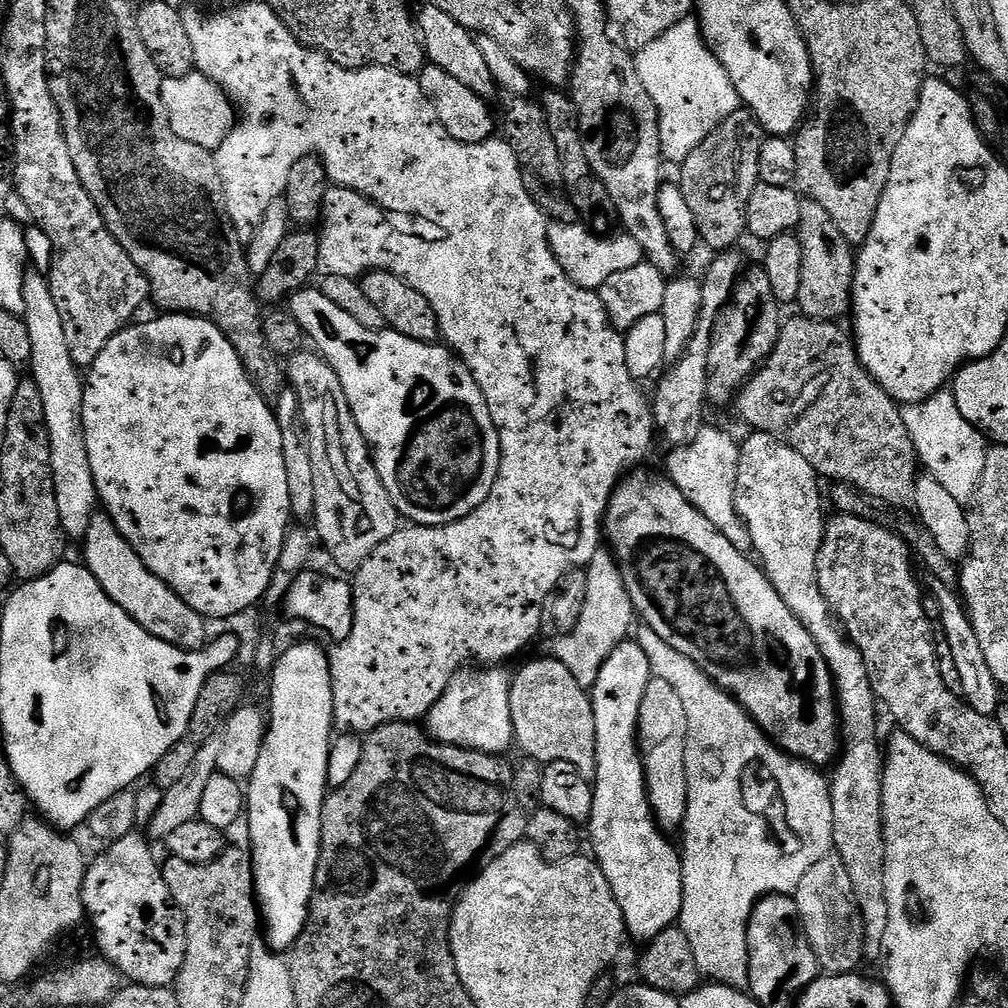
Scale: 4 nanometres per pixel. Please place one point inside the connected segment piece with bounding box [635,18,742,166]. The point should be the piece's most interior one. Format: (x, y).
(693, 94)

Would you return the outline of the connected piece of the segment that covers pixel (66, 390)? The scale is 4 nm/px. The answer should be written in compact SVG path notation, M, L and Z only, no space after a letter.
M25 275L22 286L22 302L24 312L22 319L30 334L30 350L32 360L62 360L64 364L31 365L30 378L38 386L38 394L42 394L42 410L46 414L46 430L50 438L50 466L54 482L54 498L58 502L58 518L62 522L62 530L69 541L83 541L86 530L93 516L98 512L98 497L94 474L90 470L90 454L86 450L84 437L84 386L81 369L70 361L70 348L66 346L66 326L62 326L62 318L58 314L58 306L54 306L54 294L50 294L50 286L43 275Z

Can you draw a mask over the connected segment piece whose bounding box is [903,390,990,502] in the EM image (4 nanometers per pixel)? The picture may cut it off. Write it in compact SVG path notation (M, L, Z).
M948 390L935 392L932 396L919 400L917 404L907 405L903 413L906 430L910 430L910 438L916 447L916 455L923 471L927 475L938 478L938 482L942 482L942 487L950 494L954 494L954 498L958 498L961 502L967 501L976 493L976 487L982 478L982 470L986 466L990 447L989 441L984 439L983 434L977 428L970 426L966 418L962 418L962 410L958 410L952 393Z

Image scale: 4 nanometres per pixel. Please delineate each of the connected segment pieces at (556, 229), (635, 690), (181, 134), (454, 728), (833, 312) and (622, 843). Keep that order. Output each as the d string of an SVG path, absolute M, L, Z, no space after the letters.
M552 222L548 225L548 245L550 250L554 254L554 258L558 260L558 266L562 266L562 270L570 278L570 282L574 282L579 288L599 290L602 282L606 282L606 278L611 278L613 274L618 274L618 270L630 270L630 266L638 266L644 260L644 251L634 242L632 236L627 234L619 234L620 236L604 235L608 234L597 234L591 227L580 222L572 225Z
M629 638L613 650L602 662L596 681L592 683L590 695L594 710L594 734L597 741L636 740L636 727L642 706L642 694L653 680L650 661L635 639Z
M195 70L189 76L164 79L162 106L174 134L178 134L178 138L186 138L186 142L194 142L194 146L215 150L234 127L234 105L228 95L213 80Z
M484 666L479 670L472 670L476 672L468 672L469 670L461 670L452 677L452 681L446 686L446 690L442 694L442 698L438 698L438 702L434 702L434 706L429 710L426 717L426 731L432 739L438 741L440 744L453 744L459 748L473 748L479 752L490 752L493 754L504 754L504 751L509 747L510 749L514 744L514 737L512 734L512 719L510 718L510 686L512 685L509 673L504 673L505 669L500 666Z
M807 198L801 199L802 218L798 235L802 242L802 283L798 285L798 298L795 307L799 315L809 316L811 320L831 320L833 322L843 321L843 316L849 315L852 306L852 279L856 273L856 258L853 245L846 242L842 230L834 226L834 218L818 206L818 202Z
M604 758L596 761L596 779L591 781L592 785L592 812L586 821L586 836L592 839L592 852L596 865L602 870L602 874L606 874L606 882L610 882L610 890L614 890L614 898L618 898L618 906L624 915L624 926L629 937L640 940L639 942L647 942L653 940L662 930L673 927L679 921L680 911L682 910L682 856L676 848L671 844L669 837L665 835L659 824L656 823L652 808L648 805L648 787L644 781L644 764L638 758L632 760L604 760Z

